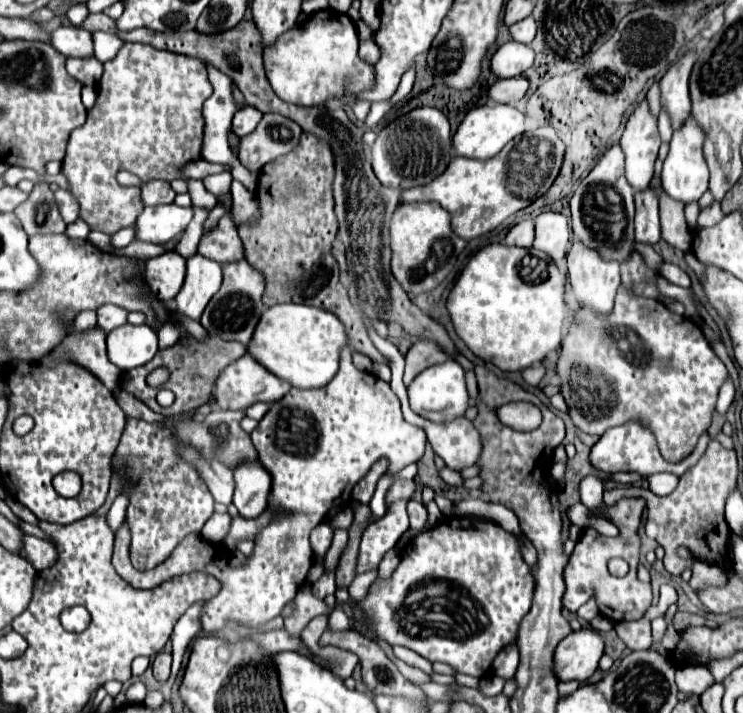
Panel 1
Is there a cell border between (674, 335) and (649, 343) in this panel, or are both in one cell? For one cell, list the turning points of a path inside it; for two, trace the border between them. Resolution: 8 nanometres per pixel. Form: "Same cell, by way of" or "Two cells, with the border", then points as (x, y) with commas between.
Same cell, by way of (662, 340)

